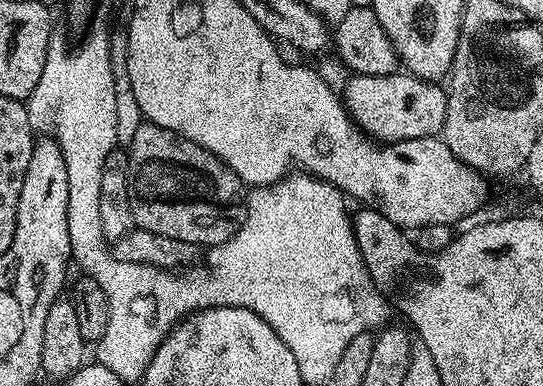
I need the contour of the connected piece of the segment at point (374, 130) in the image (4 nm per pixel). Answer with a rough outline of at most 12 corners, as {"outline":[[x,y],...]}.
{"outline":[[410,74],[350,77],[341,99],[383,144],[439,136],[447,93]]}

